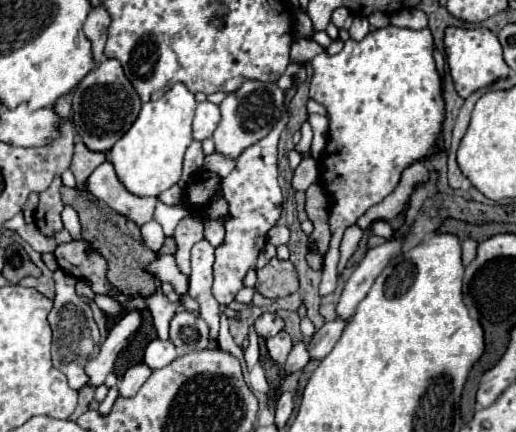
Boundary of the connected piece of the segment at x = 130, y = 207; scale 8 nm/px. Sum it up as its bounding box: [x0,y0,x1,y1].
[84,159,156,225]

